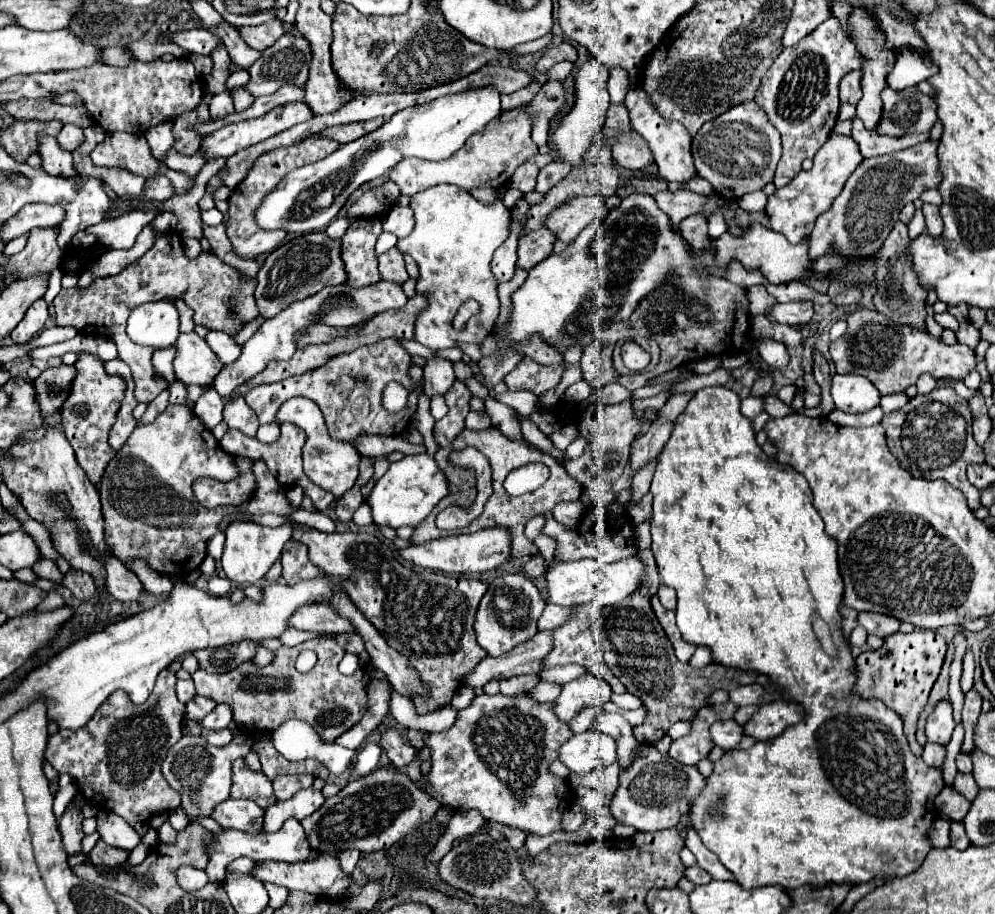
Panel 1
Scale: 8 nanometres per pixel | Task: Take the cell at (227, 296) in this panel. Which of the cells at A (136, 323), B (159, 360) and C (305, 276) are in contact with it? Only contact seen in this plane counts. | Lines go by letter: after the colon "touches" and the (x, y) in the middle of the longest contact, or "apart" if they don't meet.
A: touches (134, 307)
B: touches (155, 369)
C: touches (254, 297)

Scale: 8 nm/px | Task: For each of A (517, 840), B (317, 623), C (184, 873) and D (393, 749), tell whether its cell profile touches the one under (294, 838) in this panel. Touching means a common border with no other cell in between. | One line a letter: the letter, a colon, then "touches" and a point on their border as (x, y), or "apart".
A: apart
B: apart
C: touches (207, 875)
D: apart

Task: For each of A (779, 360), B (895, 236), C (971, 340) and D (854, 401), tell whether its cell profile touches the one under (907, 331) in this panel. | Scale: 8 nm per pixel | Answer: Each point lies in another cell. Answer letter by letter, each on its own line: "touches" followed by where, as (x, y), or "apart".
A: apart
B: touches (898, 322)
C: touches (966, 345)
D: touches (864, 378)

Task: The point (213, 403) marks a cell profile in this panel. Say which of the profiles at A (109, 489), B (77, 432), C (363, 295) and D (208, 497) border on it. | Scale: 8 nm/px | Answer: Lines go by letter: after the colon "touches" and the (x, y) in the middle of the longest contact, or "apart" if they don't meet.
A: touches (195, 412)
B: apart
C: touches (218, 393)
D: apart

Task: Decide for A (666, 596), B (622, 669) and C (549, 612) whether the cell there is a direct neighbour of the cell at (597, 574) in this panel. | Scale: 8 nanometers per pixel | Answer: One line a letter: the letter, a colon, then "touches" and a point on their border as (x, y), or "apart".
A: apart
B: touches (614, 604)
C: touches (559, 605)

